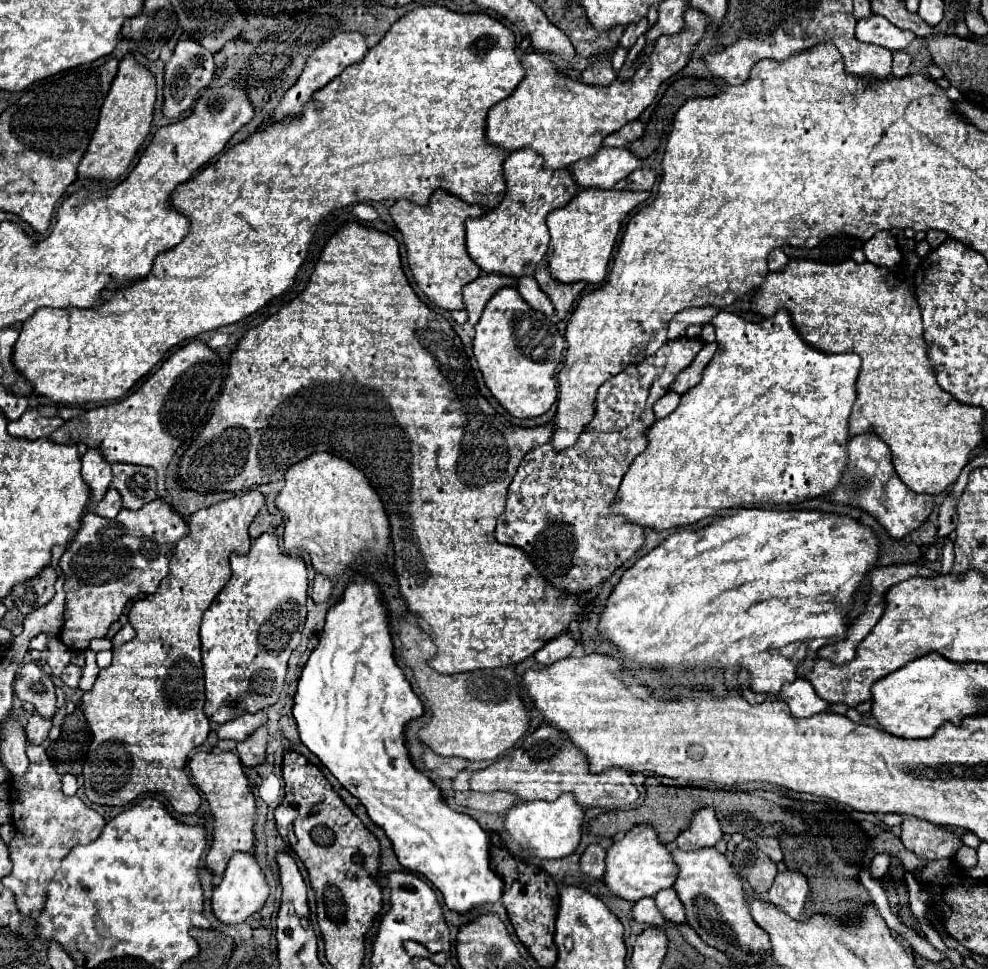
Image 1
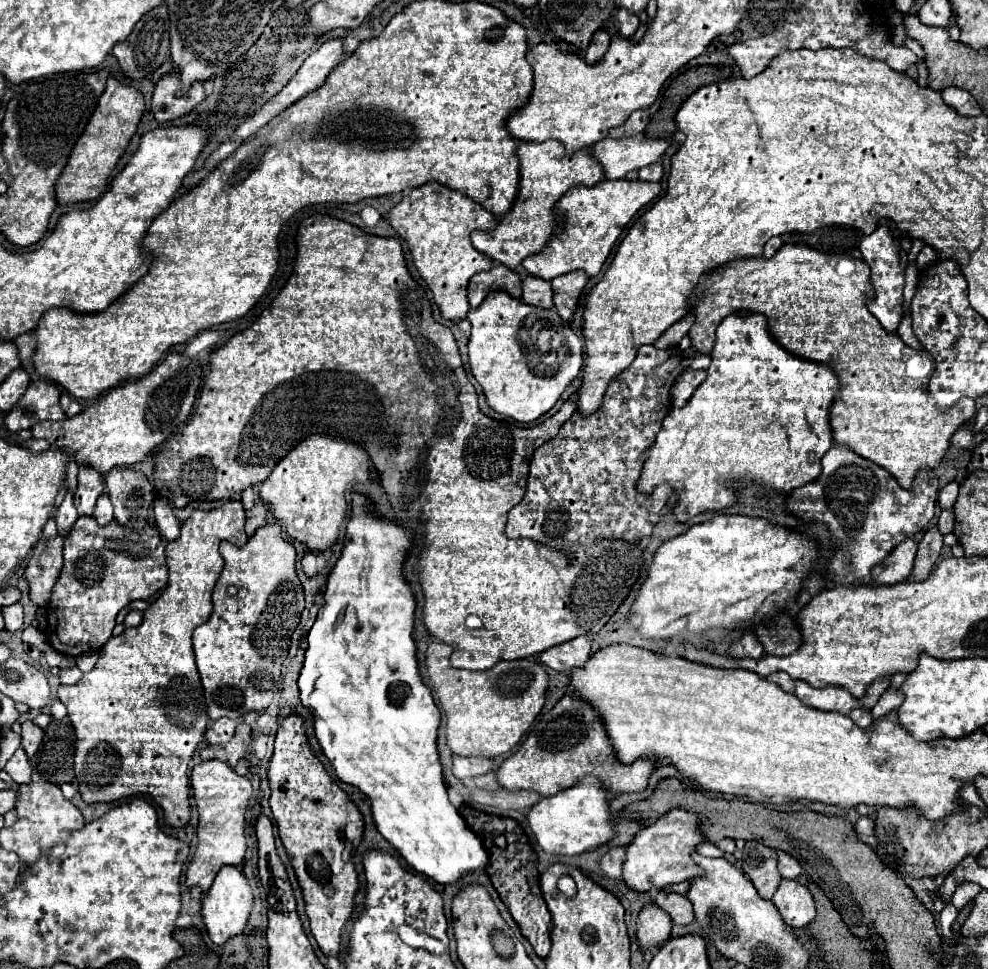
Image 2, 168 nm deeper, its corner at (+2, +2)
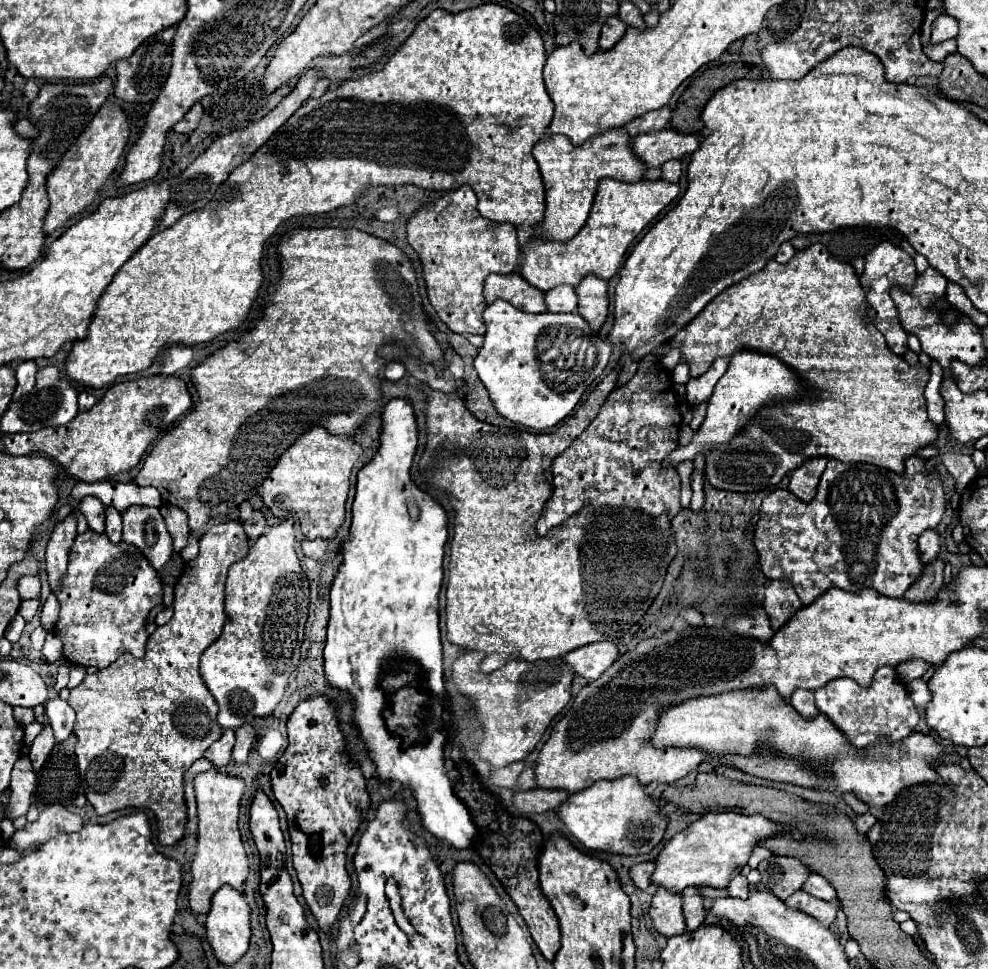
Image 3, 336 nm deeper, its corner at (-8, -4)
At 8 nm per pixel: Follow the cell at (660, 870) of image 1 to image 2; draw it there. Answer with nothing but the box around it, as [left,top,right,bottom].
[625,809,705,893]

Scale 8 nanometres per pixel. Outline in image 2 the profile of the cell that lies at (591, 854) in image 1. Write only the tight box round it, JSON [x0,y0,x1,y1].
[599,847,625,879]

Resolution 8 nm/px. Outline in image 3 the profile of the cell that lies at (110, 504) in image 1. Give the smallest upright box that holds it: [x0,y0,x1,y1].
[105,507,121,543]

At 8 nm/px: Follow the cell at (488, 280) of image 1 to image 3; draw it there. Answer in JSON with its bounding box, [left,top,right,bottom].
[485,273,545,313]

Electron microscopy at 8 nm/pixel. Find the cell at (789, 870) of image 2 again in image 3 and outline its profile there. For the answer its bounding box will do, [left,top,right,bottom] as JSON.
[803,873,837,901]

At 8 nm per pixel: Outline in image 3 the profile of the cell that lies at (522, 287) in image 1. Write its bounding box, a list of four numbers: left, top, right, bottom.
[545,285,577,313]

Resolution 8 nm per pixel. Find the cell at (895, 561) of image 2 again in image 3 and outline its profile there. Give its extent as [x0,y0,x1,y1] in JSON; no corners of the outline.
[919,529,941,563]

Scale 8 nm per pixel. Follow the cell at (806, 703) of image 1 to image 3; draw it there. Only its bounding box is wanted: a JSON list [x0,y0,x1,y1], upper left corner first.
[815,667,919,749]

